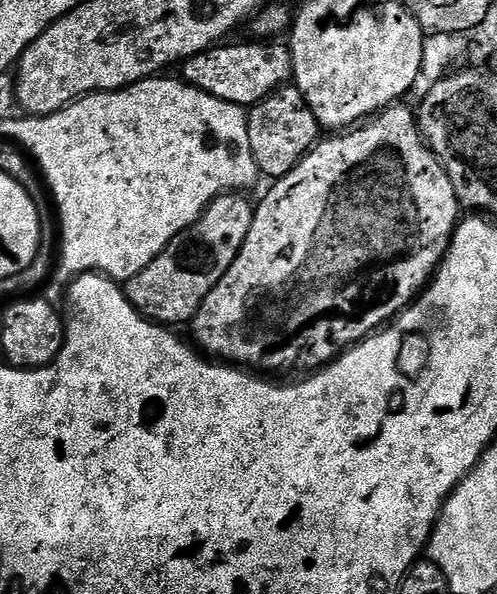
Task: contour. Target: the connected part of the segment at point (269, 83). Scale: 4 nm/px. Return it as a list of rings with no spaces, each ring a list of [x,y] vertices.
[[[252,39],[249,45],[228,44],[217,44],[188,58],[182,65],[183,80],[196,89],[214,94],[226,103],[241,107],[251,107],[265,101],[271,93],[285,88],[293,80],[292,50],[287,44],[261,43],[256,39]]]

